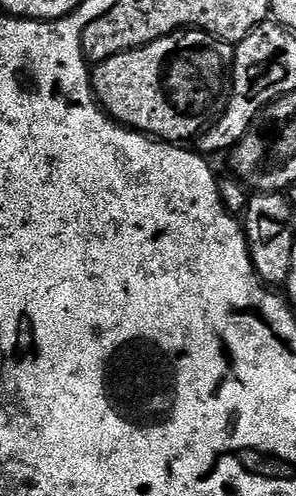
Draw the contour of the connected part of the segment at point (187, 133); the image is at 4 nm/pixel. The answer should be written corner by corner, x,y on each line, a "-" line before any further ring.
186,28
163,36
146,46
119,52
96,63
91,70
93,93
101,109
130,130
137,130
162,142
185,144
196,139
210,124
226,113
231,97
231,71
234,47
215,38
206,30

